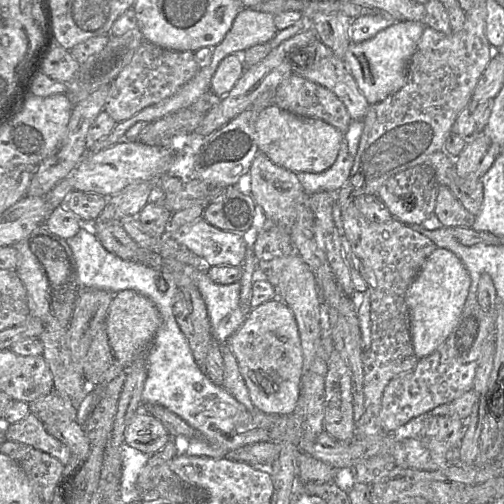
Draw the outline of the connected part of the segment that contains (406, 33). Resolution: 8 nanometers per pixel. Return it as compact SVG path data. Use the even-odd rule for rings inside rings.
M397 21L371 39L349 44L344 62L370 106L380 103L405 85L409 61L425 27L420 22Z

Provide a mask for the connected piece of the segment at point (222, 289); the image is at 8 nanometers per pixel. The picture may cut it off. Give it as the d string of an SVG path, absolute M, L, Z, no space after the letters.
M207 271L193 272L193 280L206 304L212 339L225 344L245 319L240 307L241 284L218 284L207 275Z

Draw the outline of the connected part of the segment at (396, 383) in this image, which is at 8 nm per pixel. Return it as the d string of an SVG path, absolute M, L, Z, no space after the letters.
M478 299L469 304L465 302L458 322L445 342L432 354L418 359L411 371L393 378L385 387L379 413L383 431L392 434L411 419L459 398L472 389L483 345L492 333L494 325L491 317L482 310Z

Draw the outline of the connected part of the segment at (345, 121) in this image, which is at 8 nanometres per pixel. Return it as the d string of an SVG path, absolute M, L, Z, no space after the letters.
M297 74L279 84L273 104L296 116L319 119L342 134L351 122L345 105L332 91Z

